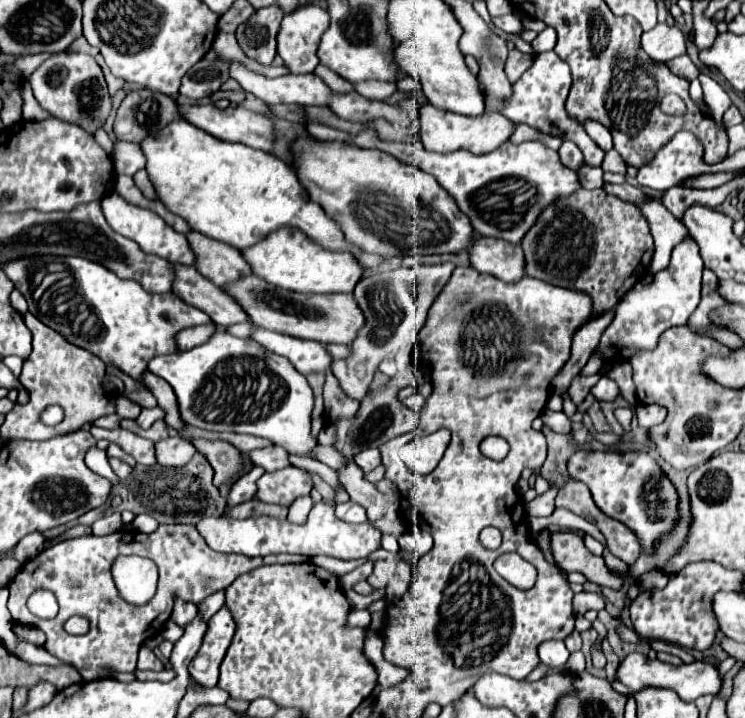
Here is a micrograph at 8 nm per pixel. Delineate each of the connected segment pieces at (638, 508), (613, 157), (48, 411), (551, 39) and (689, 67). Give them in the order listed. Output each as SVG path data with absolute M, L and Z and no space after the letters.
M577 452L569 460L569 474L575 480L581 480L589 486L595 504L611 518L623 522L629 530L635 532L637 540L651 548L657 538L669 532L675 510L677 510L677 494L673 484L663 476L657 462L641 452L613 454L613 452Z
M615 150L605 154L605 160L603 160L601 168L605 172L615 172L615 174L623 174L623 176L627 174L627 166L625 166L625 162L621 162L621 156Z
M47 406L43 412L41 412L41 422L47 424L47 426L53 426L53 424L59 424L63 422L65 414L59 406Z
M541 32L541 34L531 42L531 48L533 48L535 54L553 50L553 46L555 46L555 32Z
M689 56L673 58L673 60L665 62L665 64L671 68L671 72L673 72L673 74L683 76L685 80L693 80L693 78L697 78L697 76L699 76L699 70L695 68L695 64L691 62L691 58L689 58Z

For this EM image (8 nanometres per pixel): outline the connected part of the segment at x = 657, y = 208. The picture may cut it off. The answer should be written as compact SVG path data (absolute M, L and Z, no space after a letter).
M649 198L647 202L639 204L639 208L643 210L643 216L649 220L651 234L655 238L655 254L649 270L651 274L657 274L659 270L667 268L671 250L685 238L689 238L689 230L685 230L683 222L673 218L673 214L669 214L669 210L665 210L661 200L657 198Z

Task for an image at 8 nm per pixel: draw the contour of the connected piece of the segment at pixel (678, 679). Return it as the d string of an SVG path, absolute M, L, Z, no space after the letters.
M629 654L617 668L617 678L629 688L629 692L637 692L645 686L655 686L655 688L669 688L675 690L679 694L681 700L685 702L695 702L699 696L705 694L719 694L723 688L723 676L717 672L715 666L705 664L705 662L691 662L691 664L681 664L681 666L673 666L673 664L665 664L661 660L649 660L643 654Z

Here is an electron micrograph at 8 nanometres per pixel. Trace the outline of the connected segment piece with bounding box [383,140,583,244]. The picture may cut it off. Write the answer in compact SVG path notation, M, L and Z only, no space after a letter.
M395 140L383 142L383 152L435 176L435 180L455 198L457 206L469 216L475 232L485 234L487 238L505 238L513 244L521 244L521 238L533 228L533 222L537 222L545 206L551 206L557 198L569 198L569 194L583 188L577 172L563 166L559 154L545 148L541 142L523 142L519 146L505 142L489 154L475 156L465 150L435 154L423 150L419 142L411 144Z

